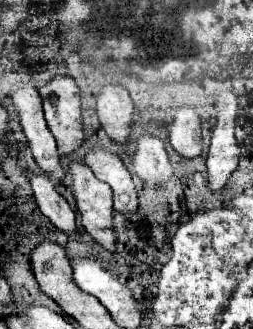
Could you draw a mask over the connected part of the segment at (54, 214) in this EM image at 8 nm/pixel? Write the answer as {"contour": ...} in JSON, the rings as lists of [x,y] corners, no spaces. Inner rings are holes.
{"contour":[[[28,176],[32,182],[34,198],[44,216],[50,218],[50,222],[62,230],[70,240],[78,240],[78,228],[76,228],[76,216],[74,210],[68,206],[68,202],[54,190],[52,182],[48,178],[40,176]]]}

